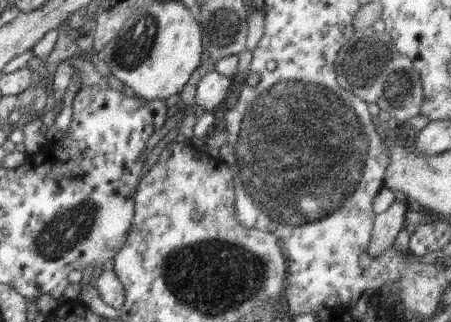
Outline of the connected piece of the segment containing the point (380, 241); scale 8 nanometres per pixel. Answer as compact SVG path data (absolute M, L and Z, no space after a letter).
M400 197L397 201L393 201L388 209L382 213L376 213L372 228L372 240L367 250L371 256L377 256L380 252L393 246L397 233L407 223L406 212L407 202Z

